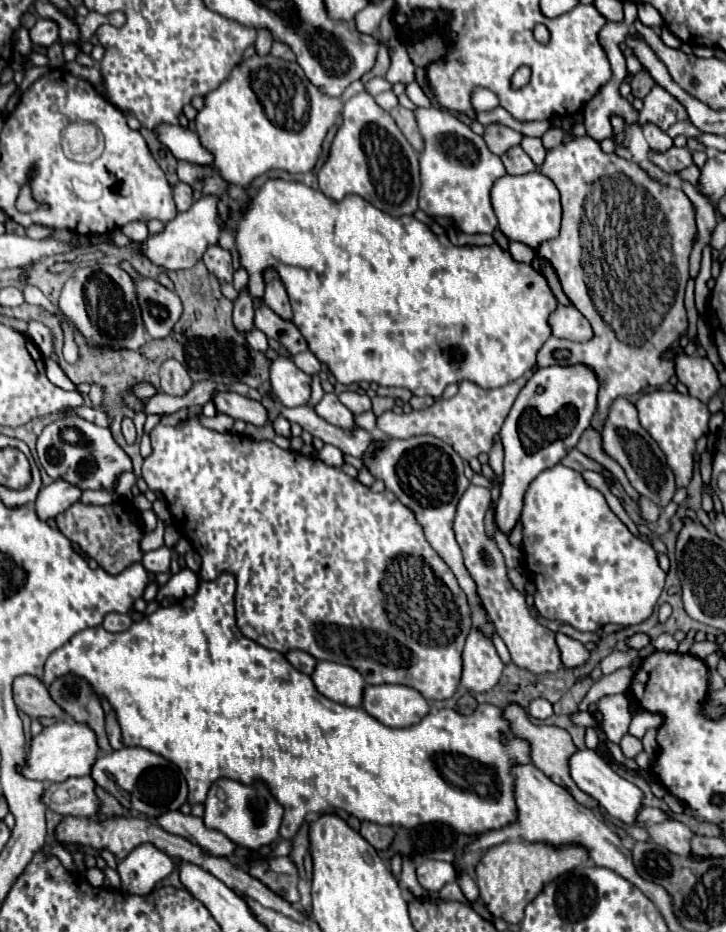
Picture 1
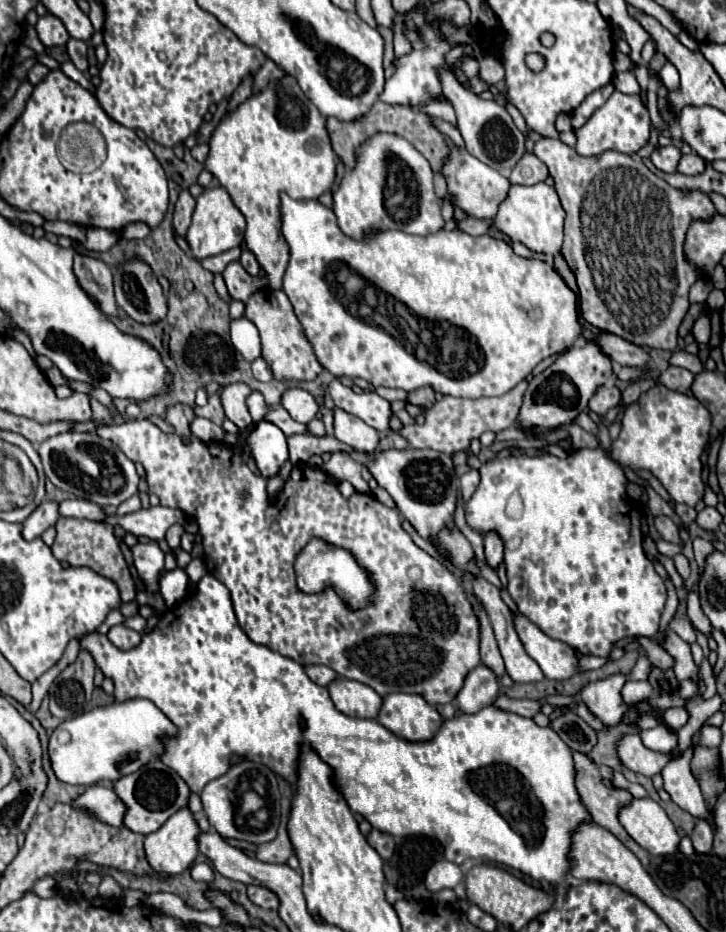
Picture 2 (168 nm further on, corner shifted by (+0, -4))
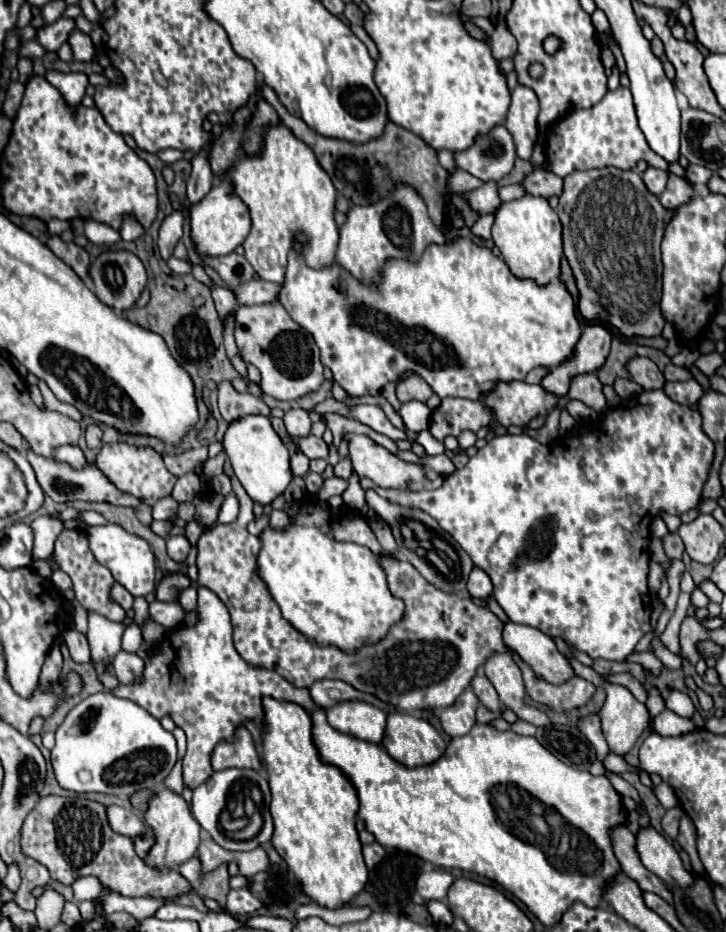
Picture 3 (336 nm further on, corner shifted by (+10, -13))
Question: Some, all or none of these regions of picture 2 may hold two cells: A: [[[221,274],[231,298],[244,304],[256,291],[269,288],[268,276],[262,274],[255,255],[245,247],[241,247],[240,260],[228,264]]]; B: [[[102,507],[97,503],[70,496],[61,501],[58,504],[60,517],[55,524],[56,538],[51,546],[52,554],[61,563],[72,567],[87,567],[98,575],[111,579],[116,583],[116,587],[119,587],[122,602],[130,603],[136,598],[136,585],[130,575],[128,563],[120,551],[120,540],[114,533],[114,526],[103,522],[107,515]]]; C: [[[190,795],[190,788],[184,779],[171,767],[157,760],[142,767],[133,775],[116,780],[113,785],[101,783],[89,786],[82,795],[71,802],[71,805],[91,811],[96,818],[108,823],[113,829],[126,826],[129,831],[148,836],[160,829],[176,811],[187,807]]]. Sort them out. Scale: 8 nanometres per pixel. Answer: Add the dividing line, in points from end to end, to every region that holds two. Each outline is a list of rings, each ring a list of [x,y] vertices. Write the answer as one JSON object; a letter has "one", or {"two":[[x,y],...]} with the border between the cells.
{"A":{"two":[[239,261],[239,264],[249,274],[262,274]]},"B":{"two":[[60,517],[82,517],[102,522]]},"C":{"two":[[112,785],[115,793],[126,808],[123,816],[124,825]]}}

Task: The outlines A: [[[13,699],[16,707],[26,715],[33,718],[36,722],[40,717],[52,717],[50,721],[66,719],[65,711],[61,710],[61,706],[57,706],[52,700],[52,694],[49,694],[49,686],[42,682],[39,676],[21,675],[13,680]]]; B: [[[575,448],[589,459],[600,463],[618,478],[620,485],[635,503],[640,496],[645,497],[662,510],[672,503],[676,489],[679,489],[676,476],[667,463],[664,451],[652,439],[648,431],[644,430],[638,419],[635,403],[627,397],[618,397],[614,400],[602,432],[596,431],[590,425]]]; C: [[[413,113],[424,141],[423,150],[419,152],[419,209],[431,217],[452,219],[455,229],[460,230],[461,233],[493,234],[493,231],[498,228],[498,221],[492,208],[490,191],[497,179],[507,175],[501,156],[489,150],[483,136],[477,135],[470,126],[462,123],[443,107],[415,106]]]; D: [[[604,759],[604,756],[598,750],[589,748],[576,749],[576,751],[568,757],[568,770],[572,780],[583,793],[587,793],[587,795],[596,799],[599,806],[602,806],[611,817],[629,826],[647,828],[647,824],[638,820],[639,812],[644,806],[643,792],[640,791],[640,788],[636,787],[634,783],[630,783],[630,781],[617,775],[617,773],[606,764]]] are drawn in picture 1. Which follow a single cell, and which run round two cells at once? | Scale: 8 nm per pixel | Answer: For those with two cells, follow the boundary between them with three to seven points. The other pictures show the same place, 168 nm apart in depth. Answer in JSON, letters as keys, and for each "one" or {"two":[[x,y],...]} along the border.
{"A":"one","B":{"two":[[601,432],[601,449],[624,471],[628,482],[641,495]]},"C":"one","D":"one"}

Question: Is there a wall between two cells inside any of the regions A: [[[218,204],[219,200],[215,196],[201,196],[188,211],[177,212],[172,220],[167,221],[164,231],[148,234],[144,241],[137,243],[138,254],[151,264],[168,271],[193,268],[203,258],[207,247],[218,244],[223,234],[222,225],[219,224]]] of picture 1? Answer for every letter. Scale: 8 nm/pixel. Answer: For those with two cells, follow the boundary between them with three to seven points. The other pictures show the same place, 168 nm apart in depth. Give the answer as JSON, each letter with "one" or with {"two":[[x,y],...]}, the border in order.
{"A":"one"}

